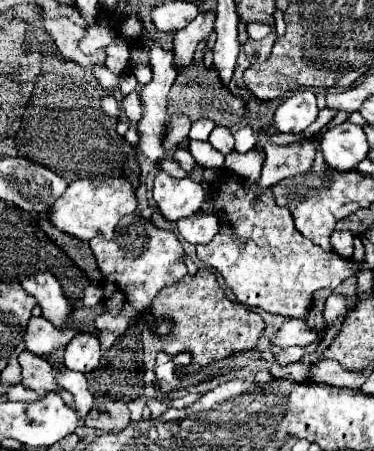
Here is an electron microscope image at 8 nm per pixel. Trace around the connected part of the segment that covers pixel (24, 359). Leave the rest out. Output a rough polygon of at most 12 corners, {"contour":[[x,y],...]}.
{"contour":[[30,351],[18,355],[22,385],[40,397],[60,391],[52,365]]}

